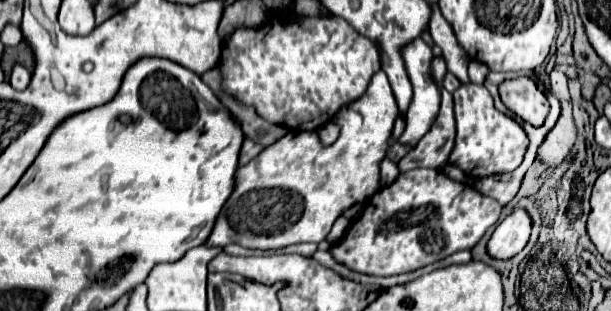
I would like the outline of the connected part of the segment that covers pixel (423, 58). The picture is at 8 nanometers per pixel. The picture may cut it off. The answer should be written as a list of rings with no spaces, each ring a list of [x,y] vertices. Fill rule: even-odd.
[[[415,38],[415,42],[411,42],[411,46],[403,46],[405,70],[407,70],[409,78],[411,78],[411,84],[413,84],[413,102],[409,106],[409,112],[407,112],[407,128],[405,128],[403,136],[399,138],[401,144],[415,146],[429,132],[431,124],[437,118],[437,112],[439,112],[439,90],[437,90],[437,84],[435,84],[435,80],[431,76],[431,58],[433,58],[431,46],[427,46],[421,38]]]

